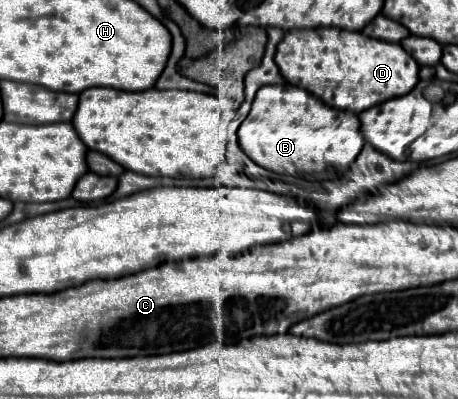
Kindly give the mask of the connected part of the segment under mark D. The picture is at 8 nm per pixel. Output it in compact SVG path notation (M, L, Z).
M341 28L291 30L277 46L275 62L289 84L305 86L327 106L349 112L363 112L389 98L407 94L419 82L419 64L403 50L401 44L381 42L361 32Z

